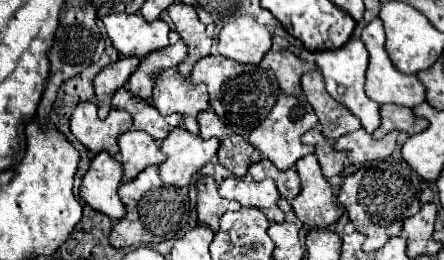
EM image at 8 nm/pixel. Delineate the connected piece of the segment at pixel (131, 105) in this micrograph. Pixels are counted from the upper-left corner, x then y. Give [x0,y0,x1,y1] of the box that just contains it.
[112,89,182,141]

